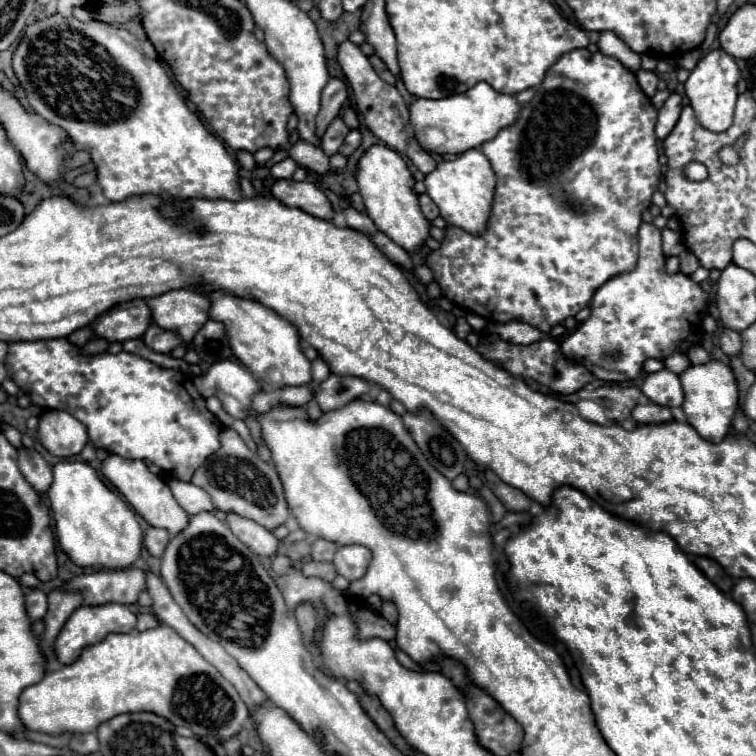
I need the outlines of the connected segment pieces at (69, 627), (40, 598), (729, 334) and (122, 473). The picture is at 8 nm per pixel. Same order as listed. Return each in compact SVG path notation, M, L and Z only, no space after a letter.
M123 604L81 606L69 616L59 638L55 640L55 656L59 658L61 664L73 664L85 646L99 642L101 638L105 638L105 634L111 634L111 632L131 632L135 628L135 622L137 622L137 616Z
M31 590L31 594L25 596L25 608L27 608L27 616L31 620L41 620L47 612L47 596L41 590Z
M725 328L723 334L721 334L721 338L719 338L719 346L721 346L721 350L723 350L729 358L739 356L739 352L741 352L741 336L739 336L739 332Z
M111 454L103 462L103 474L127 498L127 502L135 508L135 512L139 516L143 516L143 520L149 526L163 528L171 536L177 534L177 532L181 532L181 530L185 530L189 526L189 514L177 504L177 500L173 498L173 494L171 494L167 483L159 476L151 474L149 467L143 460L127 460L127 458L121 458L121 456Z

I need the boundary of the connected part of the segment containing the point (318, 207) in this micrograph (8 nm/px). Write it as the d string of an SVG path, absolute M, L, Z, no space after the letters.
M275 180L271 186L271 194L285 206L299 208L315 218L331 220L333 208L327 196L311 182L295 182L295 180Z

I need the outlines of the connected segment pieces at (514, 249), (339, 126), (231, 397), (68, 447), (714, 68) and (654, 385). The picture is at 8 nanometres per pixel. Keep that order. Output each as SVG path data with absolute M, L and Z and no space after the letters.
M587 48L571 50L563 54L549 70L545 80L539 84L533 100L525 104L519 112L519 118L515 124L503 128L493 140L485 142L479 150L489 158L491 168L497 176L497 188L495 188L495 202L489 218L489 230L473 238L469 232L449 226L445 228L445 240L441 242L441 248L431 252L427 258L427 266L435 274L435 282L439 282L443 296L453 300L455 304L463 306L469 312L475 312L483 316L489 322L509 322L509 320L523 320L541 332L549 334L551 326L561 324L567 316L575 316L581 308L589 304L595 290L601 288L607 280L611 280L617 274L631 272L637 264L637 230L641 226L641 214L651 206L653 192L659 186L661 178L661 164L659 164L659 146L655 136L655 124L657 124L657 110L651 104L651 100L641 90L635 74L625 68L617 58L605 56L601 52L589 52Z
M337 116L337 118L327 126L327 130L325 130L323 138L321 138L321 148L323 148L323 152L325 152L327 156L333 156L333 154L339 150L339 146L343 144L343 140L345 140L347 134L349 134L347 124L343 122L341 116Z
M235 360L215 362L205 376L195 376L193 384L203 398L217 396L223 410L231 416L245 418L247 414L253 414L249 402L259 390L259 384L243 364Z
M47 410L41 414L37 436L41 444L59 458L77 456L89 442L85 426L61 410Z
M711 50L689 74L689 80L685 82L685 94L691 100L691 108L695 110L695 116L703 128L711 132L725 132L733 124L739 76L741 74L735 58L729 56L725 50Z
M667 368L661 370L661 372L655 372L655 374L649 374L641 386L643 394L659 404L659 406L667 406L667 408L675 408L675 406L681 406L683 404L683 386L679 382L679 376L669 372Z

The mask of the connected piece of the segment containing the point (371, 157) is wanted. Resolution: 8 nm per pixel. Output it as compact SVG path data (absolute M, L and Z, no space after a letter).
M379 144L371 146L359 160L357 184L359 184L359 194L363 196L365 212L375 222L375 226L407 252L417 252L431 236L429 234L431 222L423 216L419 208L415 180L403 158L387 146L379 146Z

